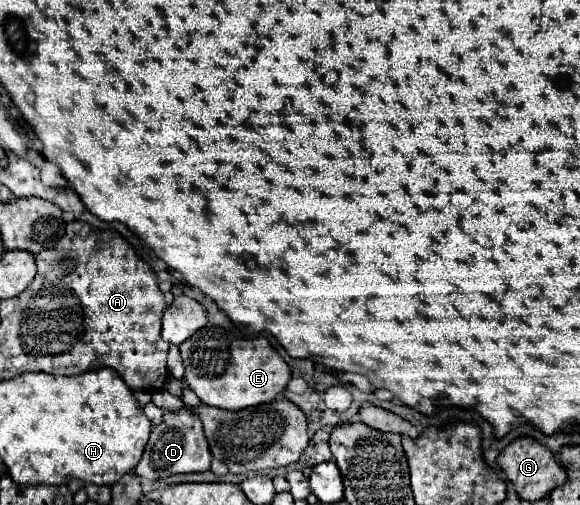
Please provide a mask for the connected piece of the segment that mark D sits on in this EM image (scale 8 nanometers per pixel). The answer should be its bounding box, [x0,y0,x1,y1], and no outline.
[133,407,211,481]

